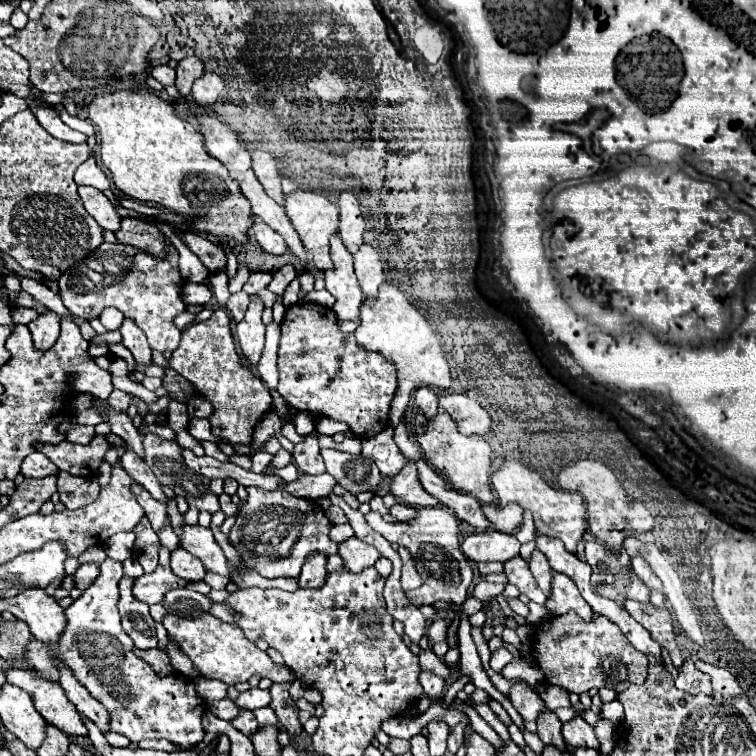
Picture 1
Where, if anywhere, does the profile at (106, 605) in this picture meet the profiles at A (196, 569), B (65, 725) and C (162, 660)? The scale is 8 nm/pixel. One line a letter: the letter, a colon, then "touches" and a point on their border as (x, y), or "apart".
A: apart
B: touches (42, 678)
C: touches (150, 665)

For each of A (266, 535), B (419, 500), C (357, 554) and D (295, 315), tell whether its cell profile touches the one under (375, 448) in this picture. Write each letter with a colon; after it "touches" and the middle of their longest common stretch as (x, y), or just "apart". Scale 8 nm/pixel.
A: apart
B: touches (401, 468)
C: apart
D: touches (376, 433)

